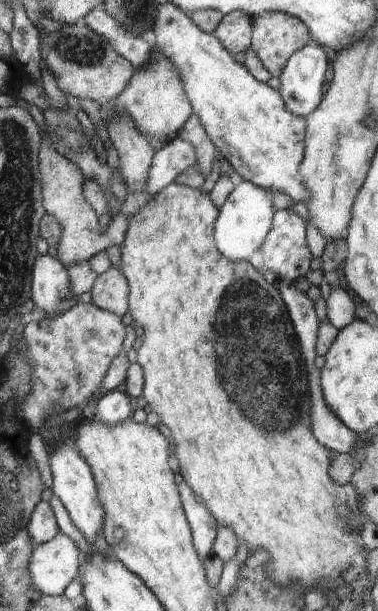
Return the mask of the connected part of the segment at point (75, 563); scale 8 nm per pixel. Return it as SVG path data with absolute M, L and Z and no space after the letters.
M57 533L50 541L37 545L36 552L31 558L29 570L32 574L33 587L37 587L44 595L63 595L63 590L69 586L69 582L77 576L75 568L79 570L79 552L75 544L65 536L65 533Z

